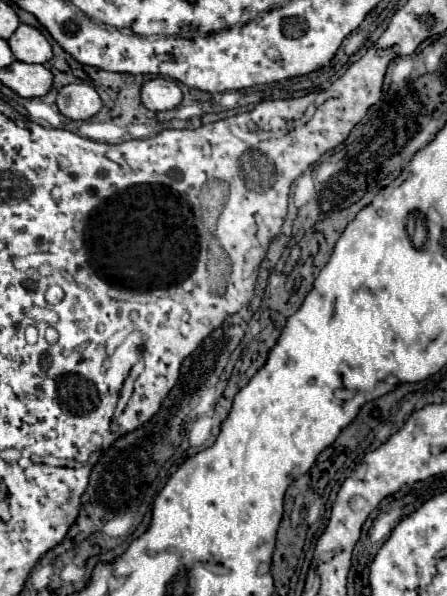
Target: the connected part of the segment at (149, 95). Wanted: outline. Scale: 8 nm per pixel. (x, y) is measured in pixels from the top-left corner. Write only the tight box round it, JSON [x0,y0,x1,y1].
[142,78,182,110]

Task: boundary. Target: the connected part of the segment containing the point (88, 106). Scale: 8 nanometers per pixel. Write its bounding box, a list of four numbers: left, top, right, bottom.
[58,84,102,120]

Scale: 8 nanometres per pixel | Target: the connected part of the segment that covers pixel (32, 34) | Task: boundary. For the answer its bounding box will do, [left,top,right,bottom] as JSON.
[8,24,54,64]

